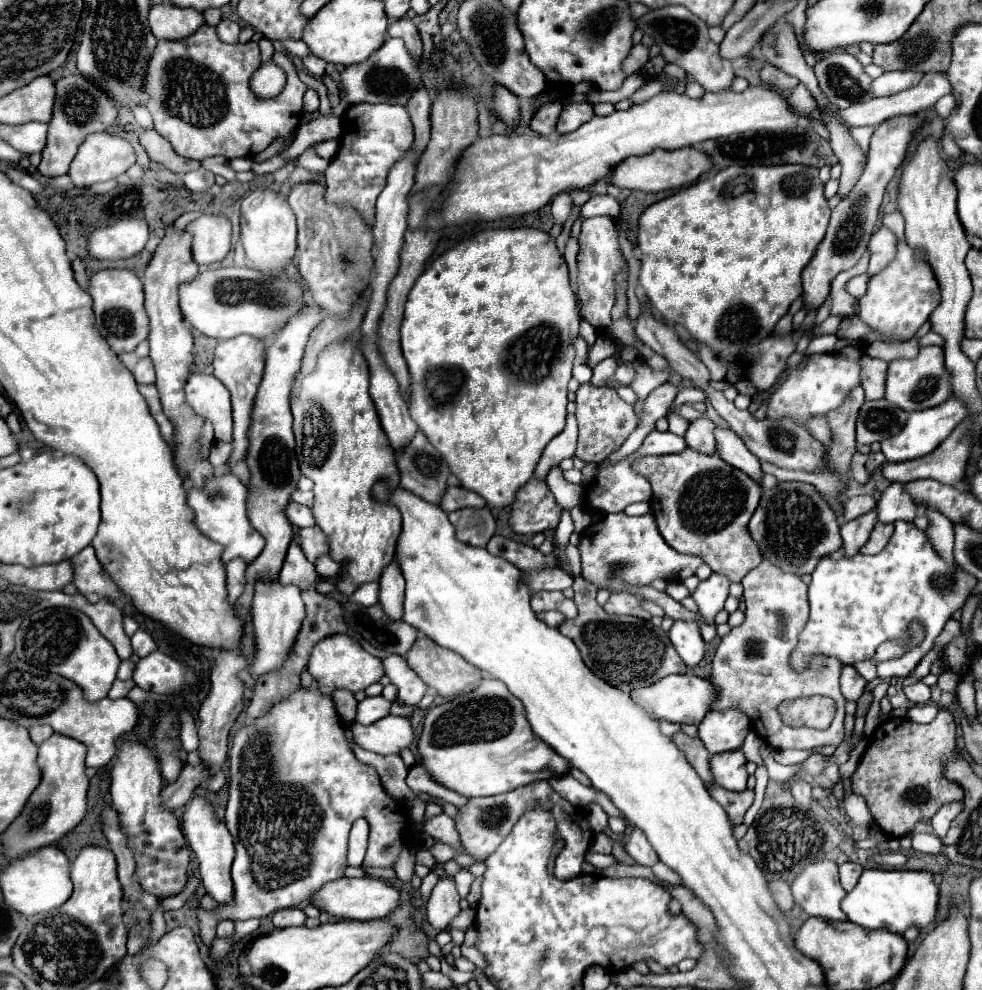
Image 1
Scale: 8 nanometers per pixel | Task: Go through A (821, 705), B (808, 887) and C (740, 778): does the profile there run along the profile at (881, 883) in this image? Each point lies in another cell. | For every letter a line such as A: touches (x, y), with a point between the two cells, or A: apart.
A: apart
B: touches (842, 908)
C: apart

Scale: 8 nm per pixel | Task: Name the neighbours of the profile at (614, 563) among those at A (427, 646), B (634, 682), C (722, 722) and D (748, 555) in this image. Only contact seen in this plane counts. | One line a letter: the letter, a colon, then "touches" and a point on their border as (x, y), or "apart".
A: apart
B: touches (590, 581)
C: apart
D: touches (670, 545)

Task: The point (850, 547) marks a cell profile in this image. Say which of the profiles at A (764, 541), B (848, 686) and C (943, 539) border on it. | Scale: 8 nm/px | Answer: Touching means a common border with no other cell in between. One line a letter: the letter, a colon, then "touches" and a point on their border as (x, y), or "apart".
A: touches (840, 534)
B: apart
C: apart

